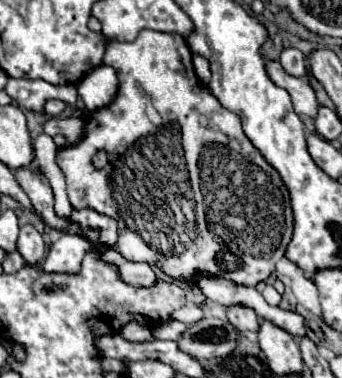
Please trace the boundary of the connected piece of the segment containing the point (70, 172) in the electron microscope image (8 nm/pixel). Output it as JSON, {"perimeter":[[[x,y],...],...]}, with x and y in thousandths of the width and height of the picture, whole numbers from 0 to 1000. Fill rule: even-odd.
{"perimeter":[[[418,77],[395,108],[325,108],[313,119],[313,140],[301,151],[301,167],[342,183],[348,193],[348,241],[342,257],[330,262],[325,278],[284,288],[266,299],[254,336],[249,336],[249,368],[237,368],[219,389],[184,389],[167,399],[167,437],[178,442],[190,474],[196,474],[196,516],[213,548],[266,548],[289,563],[325,569],[336,574],[354,595],[348,595],[348,632],[336,643],[336,664],[348,664],[371,690],[430,690],[430,696],[459,696],[494,733],[529,733],[529,738],[558,738],[570,722],[582,717],[605,717],[617,728],[640,728],[658,738],[675,738],[681,749],[705,749],[705,754],[734,754],[746,759],[757,743],[775,743],[798,717],[804,717],[804,696],[833,680],[839,664],[839,643],[851,638],[851,611],[857,611],[857,558],[851,558],[851,521],[845,505],[816,463],[816,452],[804,452],[804,442],[792,442],[769,410],[757,410],[757,394],[722,368],[722,357],[711,357],[711,336],[699,325],[699,310],[681,294],[664,294],[640,262],[629,262],[629,251],[617,251],[617,241],[582,214],[582,204],[564,188],[564,167],[558,167],[558,130],[547,119],[547,108],[529,93],[512,87],[471,87],[471,82],[447,82],[447,77]],[[436,294],[459,294],[465,315],[442,315]],[[284,394],[307,394],[319,410],[319,437],[295,452],[284,452],[266,437],[266,415],[278,410]],[[558,542],[570,548],[570,569],[576,569],[576,590],[570,590],[570,622],[558,632]]]}

